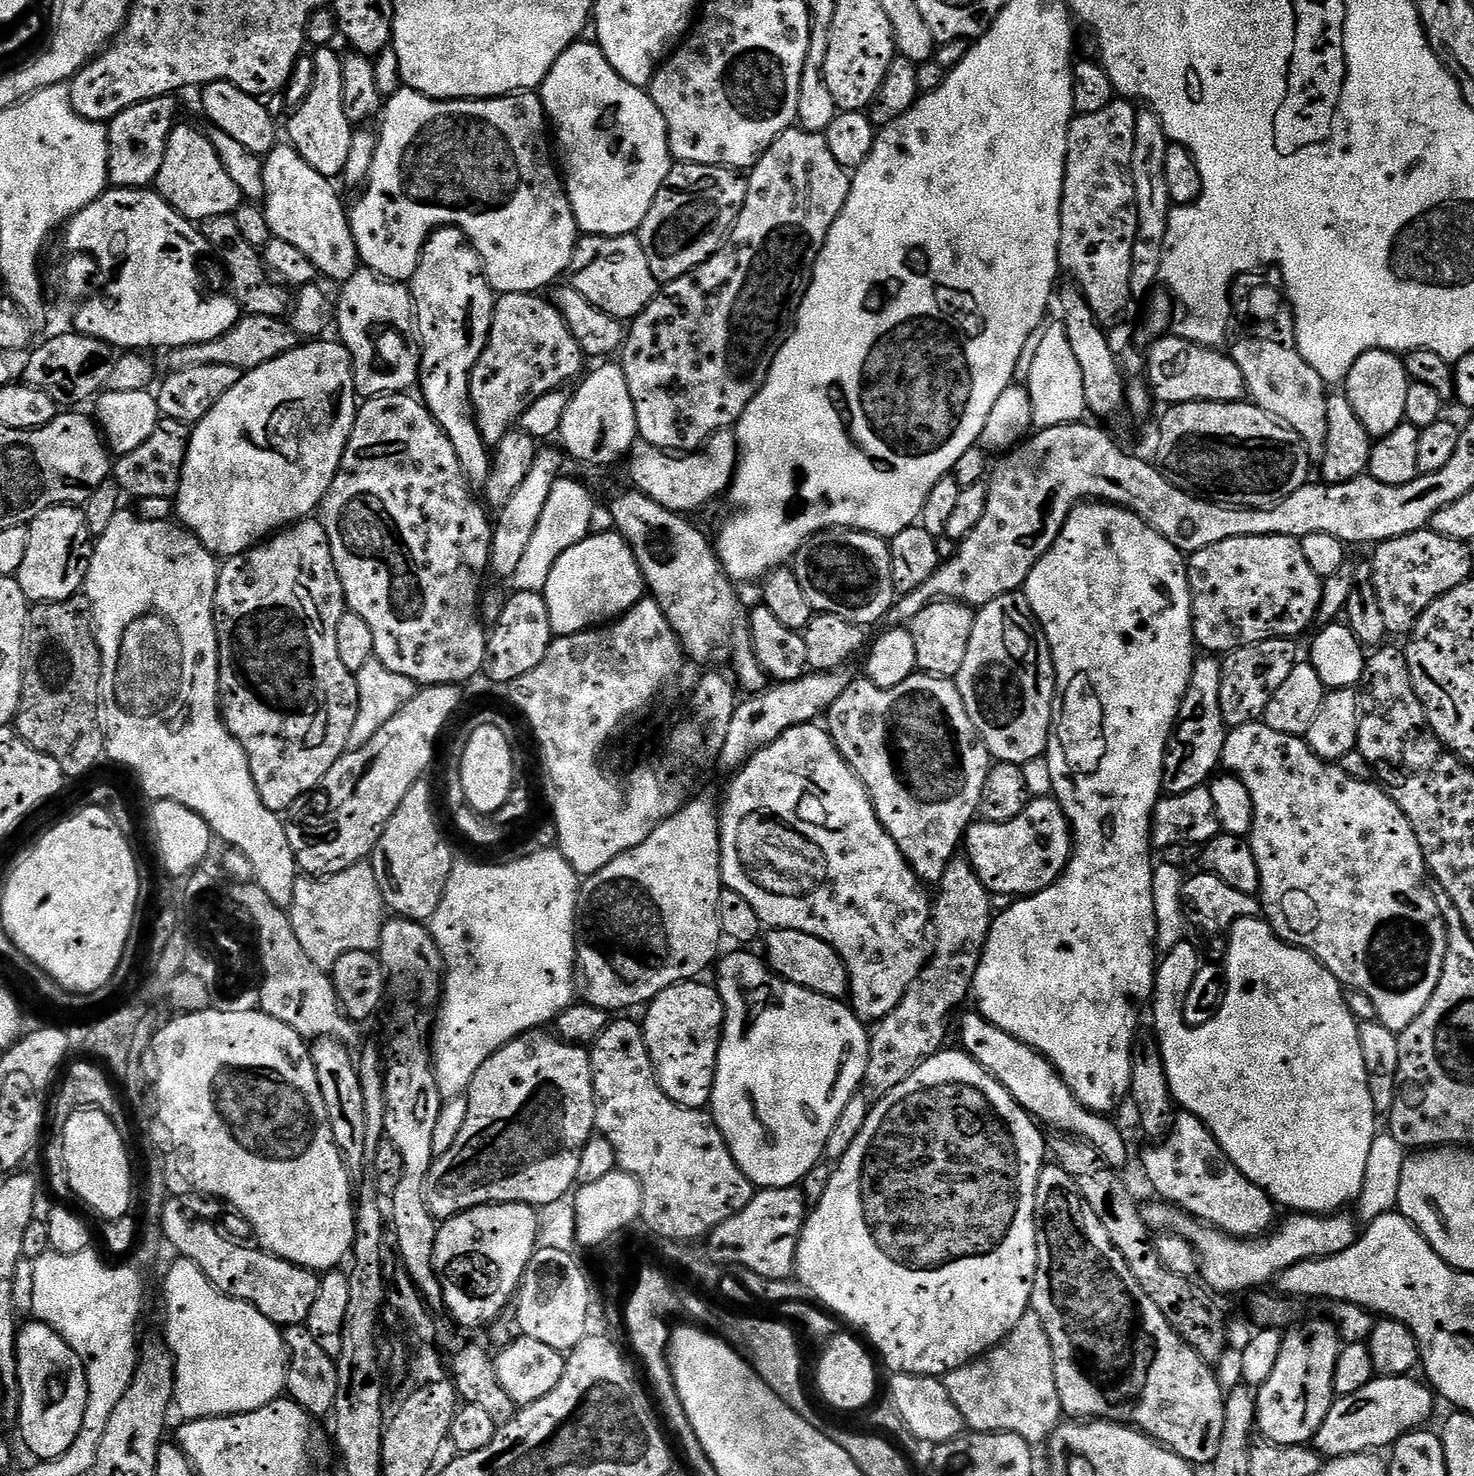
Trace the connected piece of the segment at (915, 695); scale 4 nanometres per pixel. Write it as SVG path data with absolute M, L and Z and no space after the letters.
M917 674L906 678L899 686L874 686L867 678L856 678L850 687L842 690L842 698L834 702L826 713L826 731L832 737L834 746L842 754L844 761L852 767L854 774L866 786L868 799L872 801L876 817L882 822L882 826L894 838L894 842L902 850L906 862L914 870L914 874L928 886L935 886L940 883L942 874L946 866L950 863L958 852L958 845L963 841L964 833L968 830L968 825L977 819L980 810L980 799L982 798L982 785L986 783L986 774L990 767L990 757L988 747L982 742L978 730L974 730L974 722L970 722L970 714L966 714L966 702L962 702L962 694L956 688L955 679L942 676L930 676L927 674Z

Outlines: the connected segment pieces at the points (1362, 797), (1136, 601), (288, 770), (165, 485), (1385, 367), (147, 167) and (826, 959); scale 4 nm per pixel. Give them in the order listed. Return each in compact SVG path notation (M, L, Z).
M1263 722L1243 724L1229 731L1224 743L1222 764L1231 775L1239 778L1246 790L1250 790L1250 798L1254 802L1250 843L1254 850L1254 862L1258 862L1258 899L1263 919L1268 921L1272 931L1280 939L1301 948L1303 952L1309 952L1345 989L1366 994L1366 998L1374 1002L1376 1019L1382 1026L1386 1026L1386 1030L1397 1034L1406 1030L1406 1026L1410 1026L1410 1022L1414 1022L1414 1018L1418 1018L1418 1014L1426 1010L1426 1002L1434 998L1434 990L1438 990L1438 982L1442 978L1442 966L1448 957L1448 930L1444 926L1444 919L1440 917L1440 911L1432 897L1432 888L1426 879L1422 846L1418 846L1418 838L1414 838L1414 826L1410 826L1406 814L1398 810L1398 806L1379 783L1350 778L1350 774L1346 774L1339 763L1318 758L1318 754L1310 750L1305 737L1278 734L1278 730L1270 730L1270 726Z
M1081 502L1073 508L1072 512L1066 518L1066 522L1062 526L1062 530L1058 534L1058 538L1050 546L1050 550L1046 550L1046 554L1038 563L1030 570L1028 581L1022 589L1024 596L1030 602L1032 613L1036 616L1036 622L1040 626L1040 631L1044 633L1044 641L1048 643L1048 649L1052 651L1052 661L1054 662L1054 670L1056 671L1056 700L1052 704L1052 732L1048 735L1048 750L1046 759L1048 769L1050 770L1050 782L1052 783L1052 796L1062 806L1062 810L1068 819L1068 825L1072 828L1072 857L1068 860L1068 868L1057 880L1052 883L1046 890L1042 890L1038 894L1027 898L1017 899L1004 913L997 915L992 921L991 928L988 929L988 936L983 942L980 954L980 965L976 971L976 983L974 985L974 1000L977 1000L978 1011L981 1016L986 1017L994 1026L998 1026L1002 1030L1006 1030L1006 1034L1010 1034L1014 1038L1018 1038L1026 1046L1033 1048L1035 1052L1040 1052L1046 1057L1050 1063L1060 1071L1060 1076L1066 1082L1066 1086L1070 1086L1070 1090L1074 1094L1074 1098L1082 1104L1084 1108L1089 1108L1091 1112L1097 1114L1112 1114L1120 1103L1129 1099L1132 1091L1132 1058L1134 1055L1134 1045L1136 1040L1136 1027L1140 1024L1140 1011L1145 1011L1146 1005L1153 999L1154 989L1156 986L1156 969L1158 967L1158 945L1156 942L1156 915L1154 914L1154 886L1152 885L1152 874L1154 871L1154 859L1148 851L1153 851L1152 842L1152 815L1156 809L1156 804L1162 799L1162 774L1164 773L1164 755L1168 749L1168 739L1172 733L1172 727L1176 724L1178 718L1178 710L1180 709L1180 701L1184 699L1188 683L1190 682L1190 674L1194 663L1194 655L1192 656L1192 648L1194 649L1194 641L1192 639L1192 591L1188 585L1188 565L1186 563L1185 553L1179 552L1174 546L1170 546L1170 542L1166 542L1166 538L1162 538L1162 534L1158 534L1150 525L1142 518L1138 518L1128 509L1119 507L1107 502Z
M316 518L297 520L295 524L269 536L267 540L261 540L254 547L247 548L242 554L227 557L219 565L219 569L214 612L216 637L220 647L220 715L224 717L224 725L240 743L250 762L250 774L254 778L258 798L262 798L266 810L283 814L298 798L315 793L323 785L330 766L334 766L334 762L338 762L338 758L349 751L350 729L354 727L354 718L358 718L356 677L350 670L346 670L346 666L342 666L342 658L338 658L338 622L346 610L342 582L334 566L330 538L323 523Z
M161 418L156 423L154 434L142 442L135 450L123 453L115 461L114 479L121 493L133 496L137 501L142 498L173 498L180 488L180 474L188 453L189 425L181 420Z
M1374 350L1362 354L1362 358L1354 362L1354 366L1348 372L1346 395L1350 406L1354 406L1354 414L1358 414L1358 422L1366 426L1373 438L1390 434L1390 430L1405 423L1406 390L1409 383L1410 377L1404 361L1395 352Z
M175 95L150 98L146 102L138 102L126 110L122 110L115 118L107 121L109 172L108 182L114 188L148 188L155 185L158 174L162 170L162 158L166 158L166 142L170 138L172 129L178 123L176 117Z
M774 928L763 937L763 944L766 963L777 976L806 990L814 990L818 994L828 996L832 1000L844 1000L849 995L848 967L830 945L822 942L822 938L802 934L802 930Z

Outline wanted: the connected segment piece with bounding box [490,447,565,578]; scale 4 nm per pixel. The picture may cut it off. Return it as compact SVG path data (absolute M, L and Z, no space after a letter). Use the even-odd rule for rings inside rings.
M541 447L537 451L534 466L530 466L530 474L526 474L526 479L522 481L522 486L518 486L510 502L506 502L506 506L499 509L497 516L500 517L495 517L492 525L490 568L493 573L496 571L504 578L510 578L514 570L518 570L526 545L530 543L530 538L534 535L535 528L538 527L538 518L542 518L542 510L550 499L550 490L554 490L554 482L561 479L560 467L563 466L565 457L561 449L556 448Z

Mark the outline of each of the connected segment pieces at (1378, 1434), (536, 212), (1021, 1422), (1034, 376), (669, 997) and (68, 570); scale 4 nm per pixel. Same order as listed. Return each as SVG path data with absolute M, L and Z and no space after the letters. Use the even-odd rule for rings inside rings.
M1377 1375L1370 1381L1366 1386L1362 1386L1362 1390L1358 1390L1358 1394L1350 1394L1349 1396L1341 1396L1332 1401L1330 1410L1326 1414L1326 1418L1322 1422L1322 1426L1318 1426L1316 1431L1316 1438L1314 1441L1315 1451L1319 1452L1321 1457L1327 1458L1328 1460L1340 1460L1343 1456L1363 1456L1365 1454L1371 1453L1373 1450L1380 1450L1376 1448L1384 1448L1384 1450L1391 1449L1392 1445L1404 1435L1405 1432L1411 1432L1413 1430L1419 1429L1421 1426L1427 1425L1424 1424L1432 1416L1432 1400L1434 1401L1434 1392L1427 1383L1412 1380L1411 1375L1407 1376L1381 1376Z
M401 86L394 95L387 97L382 108L380 122L374 166L370 166L366 187L359 193L361 196L357 198L356 205L353 208L351 205L348 212L348 224L352 227L356 254L363 267L368 268L371 272L376 272L379 276L384 276L387 280L411 281L416 264L420 260L420 252L428 240L428 235L436 231L437 228L451 226L459 228L460 233L468 239L469 244L480 255L484 265L484 276L487 278L493 293L539 293L544 290L540 288L546 287L547 284L553 283L552 285L555 285L557 283L555 280L560 275L563 277L567 273L568 263L572 260L572 252L576 249L578 229L574 210L570 206L568 191L564 189L561 173L554 163L554 148L550 143L550 121L544 115L544 104L535 91L525 90L507 96L493 96L490 100L435 100L429 96L424 96L421 92L416 92L413 88Z
M1034 1311L1024 1316L991 1352L971 1364L953 1368L943 1377L950 1402L958 1406L965 1425L973 1433L1016 1434L1031 1446L1043 1445L1062 1423L1058 1386L1054 1378L1054 1354L1050 1338Z
M1062 320L1050 324L1051 322L1039 333L1038 343L1035 345L1036 357L1028 368L1028 380L1026 380L1033 404L1032 422L1037 429L1074 424L1081 421L1087 413L1082 372L1074 355L1074 348L1070 344L1066 326Z
M684 980L662 990L647 1005L642 1027L660 1089L682 1108L704 1110L709 1107L716 1081L720 1037L724 1030L724 1000L713 985L711 988L700 983L704 982Z
M55 504L42 510L28 525L30 542L19 574L20 589L29 602L53 604L68 600L84 587L88 560L92 557L94 537L88 529L83 507L74 504Z

